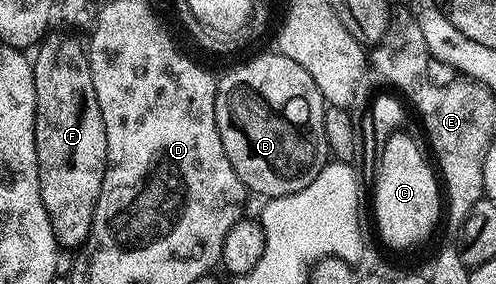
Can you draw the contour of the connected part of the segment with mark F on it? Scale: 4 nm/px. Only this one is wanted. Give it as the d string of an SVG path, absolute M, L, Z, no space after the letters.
M55 29L38 44L35 53L35 144L42 204L45 205L56 243L65 249L77 249L91 231L97 197L100 196L107 172L105 121L101 121L101 109L97 105L97 93L93 89L84 40L79 40L67 31Z

